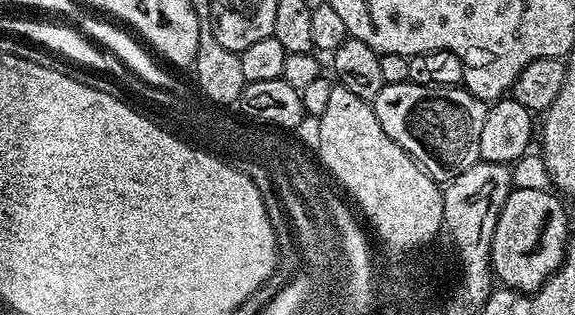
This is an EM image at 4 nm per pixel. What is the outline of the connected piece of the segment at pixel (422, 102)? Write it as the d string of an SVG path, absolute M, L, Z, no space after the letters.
M410 81L401 84L384 83L381 93L373 100L375 116L381 121L381 129L405 149L437 181L450 181L457 178L465 169L480 162L481 125L485 125L488 104L467 90L466 86L430 87L424 83Z

